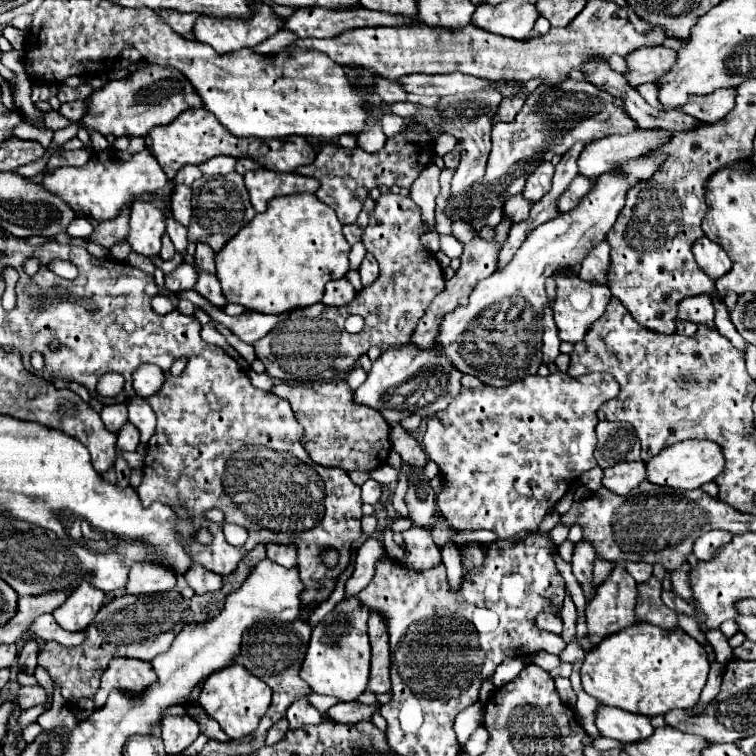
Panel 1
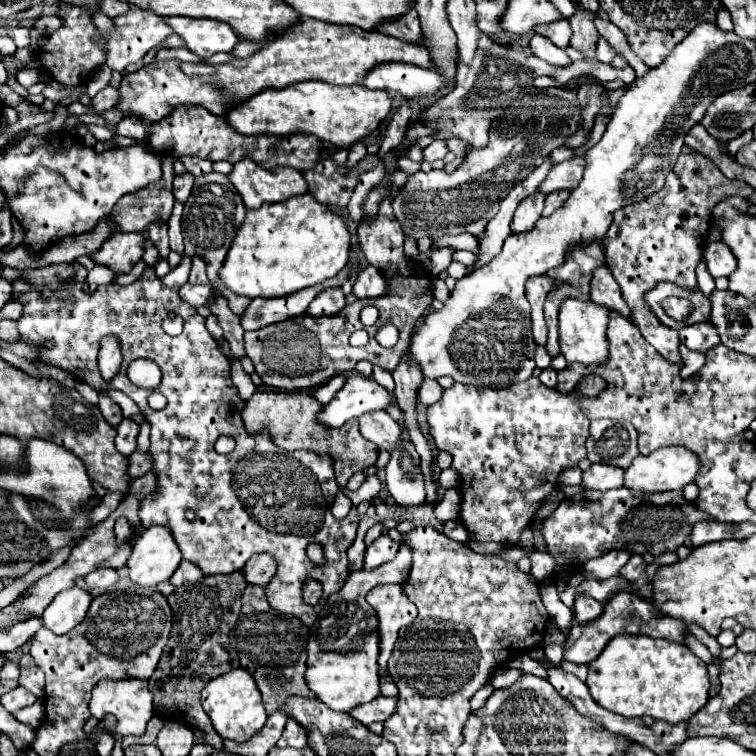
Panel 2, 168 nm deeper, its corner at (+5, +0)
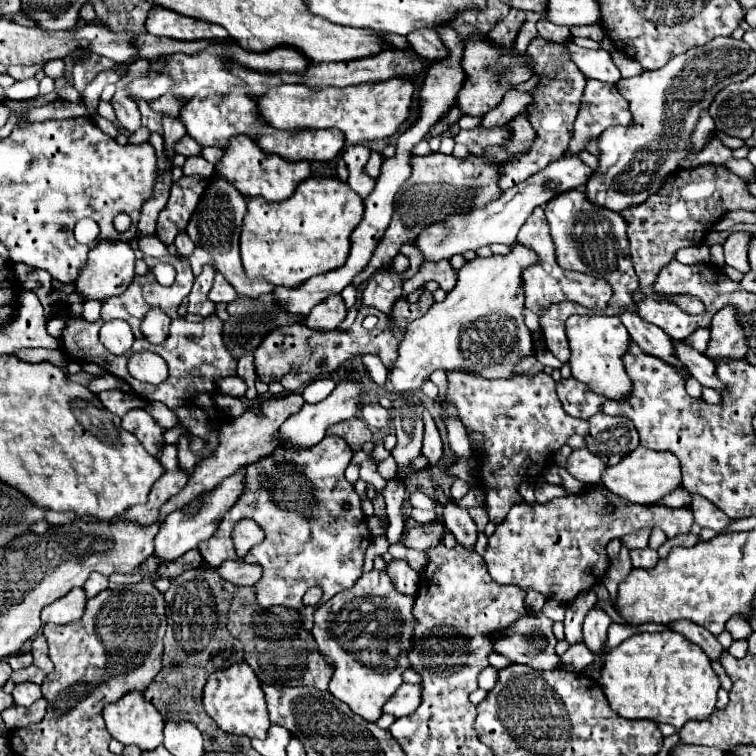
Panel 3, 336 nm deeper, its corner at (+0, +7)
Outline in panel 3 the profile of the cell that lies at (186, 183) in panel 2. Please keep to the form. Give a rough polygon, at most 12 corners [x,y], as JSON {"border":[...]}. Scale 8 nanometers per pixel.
{"border":[[188,157],[182,171],[190,177],[210,177],[216,167],[204,157]]}

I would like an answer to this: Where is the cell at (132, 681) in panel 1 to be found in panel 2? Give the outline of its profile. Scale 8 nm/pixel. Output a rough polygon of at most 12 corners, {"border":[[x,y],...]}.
{"border":[[103,680],[89,704],[111,734],[141,736],[153,716],[147,680]]}

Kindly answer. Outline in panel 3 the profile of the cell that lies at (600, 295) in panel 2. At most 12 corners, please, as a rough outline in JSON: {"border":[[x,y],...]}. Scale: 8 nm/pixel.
{"border":[[634,311],[620,321],[642,351],[682,367],[668,335]]}

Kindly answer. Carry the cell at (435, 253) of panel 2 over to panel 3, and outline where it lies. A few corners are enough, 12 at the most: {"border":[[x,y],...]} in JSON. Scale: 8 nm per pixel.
{"border":[[564,155],[482,211],[428,225],[426,261],[512,245],[536,205],[582,187],[592,169]]}

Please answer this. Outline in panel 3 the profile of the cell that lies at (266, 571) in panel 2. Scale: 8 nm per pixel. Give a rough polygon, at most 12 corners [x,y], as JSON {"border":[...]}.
{"border":[[226,561],[218,567],[234,585],[256,585],[262,567],[246,561]]}

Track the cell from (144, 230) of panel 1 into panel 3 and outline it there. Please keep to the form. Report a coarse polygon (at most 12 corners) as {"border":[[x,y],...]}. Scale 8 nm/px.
{"border":[[100,239],[76,279],[84,299],[104,301],[134,279],[128,241]]}

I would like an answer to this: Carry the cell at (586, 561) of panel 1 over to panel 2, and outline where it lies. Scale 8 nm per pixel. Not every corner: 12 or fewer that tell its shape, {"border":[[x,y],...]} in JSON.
{"border":[[579,596],[573,604],[575,622],[587,624],[603,614],[603,604]]}

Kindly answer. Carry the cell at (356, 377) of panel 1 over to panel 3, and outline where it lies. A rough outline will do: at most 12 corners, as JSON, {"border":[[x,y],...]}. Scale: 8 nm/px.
{"border":[[316,379],[302,397],[306,403],[326,399],[336,383],[332,379]]}

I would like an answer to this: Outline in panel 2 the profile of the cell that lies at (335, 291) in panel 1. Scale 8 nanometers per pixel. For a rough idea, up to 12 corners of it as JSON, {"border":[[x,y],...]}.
{"border":[[341,288],[323,290],[307,314],[333,316],[345,308]]}

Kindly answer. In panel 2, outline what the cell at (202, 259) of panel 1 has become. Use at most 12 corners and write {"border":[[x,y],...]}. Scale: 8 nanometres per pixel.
{"border":[[193,258],[189,284],[209,284],[205,262]]}

